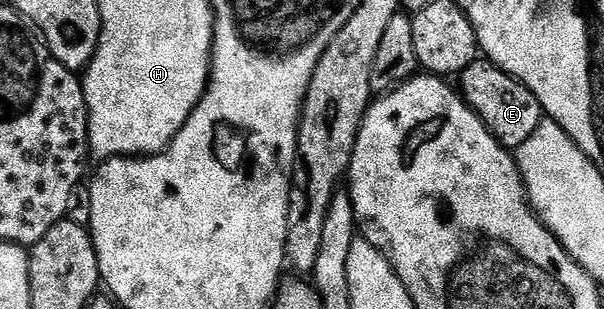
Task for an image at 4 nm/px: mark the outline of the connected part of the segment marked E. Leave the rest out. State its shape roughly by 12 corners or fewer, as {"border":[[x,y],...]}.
{"border":[[486,58],[459,73],[465,103],[508,150],[545,118],[521,81]]}

